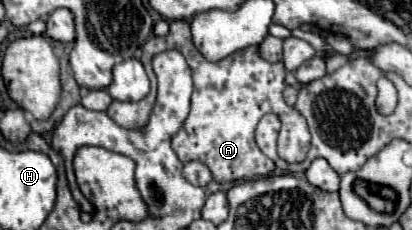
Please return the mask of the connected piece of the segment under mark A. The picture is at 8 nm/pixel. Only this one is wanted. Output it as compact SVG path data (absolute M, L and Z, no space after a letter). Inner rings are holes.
M171 20L171 30L167 36L157 38L151 36L143 44L143 56L141 62L147 70L147 76L151 80L151 92L139 100L139 102L113 102L107 110L109 118L115 120L119 126L127 130L143 130L149 122L149 114L155 104L157 88L155 88L155 72L151 68L151 60L155 54L165 50L177 50L187 58L187 64L193 74L193 96L191 96L191 110L187 120L183 122L181 130L173 136L171 146L181 162L189 160L201 160L209 166L215 182L239 182L239 180L251 180L251 178L265 178L275 170L273 160L269 160L259 146L255 144L255 126L261 120L263 114L273 112L281 118L281 132L279 132L279 156L293 164L303 162L311 144L311 134L305 122L305 118L293 108L287 106L283 100L283 78L287 74L285 66L281 62L271 64L261 58L259 48L243 48L241 52L233 52L231 56L209 62L203 58L203 54L193 46L191 30L187 20ZM239 78L251 78L255 82L245 82L239 86ZM219 106L219 108L217 108ZM199 144L199 146L197 146Z

